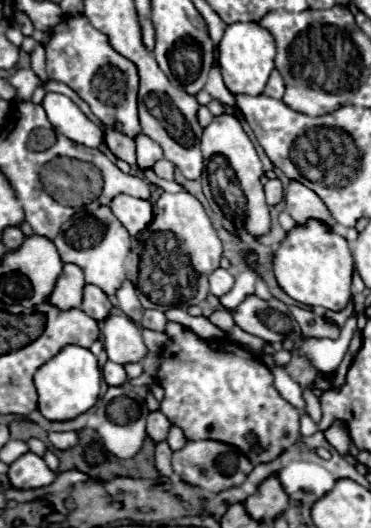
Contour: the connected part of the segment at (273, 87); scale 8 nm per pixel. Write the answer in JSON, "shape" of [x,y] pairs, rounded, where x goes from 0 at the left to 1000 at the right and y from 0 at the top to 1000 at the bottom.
{"shape":[[[739,133],[728,140],[728,152],[722,152],[717,167],[712,167],[712,178],[733,182],[733,186],[749,186],[749,189],[765,182],[765,152],[760,152],[760,144],[755,144],[749,133]]]}

